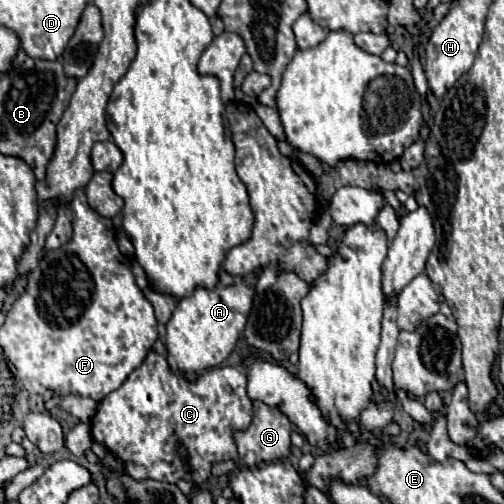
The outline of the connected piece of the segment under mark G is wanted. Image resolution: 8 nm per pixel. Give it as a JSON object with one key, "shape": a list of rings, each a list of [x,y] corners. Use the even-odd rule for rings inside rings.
{"shape":[[[254,401],[254,417],[250,427],[246,431],[234,431],[240,467],[247,467],[241,458],[244,451],[252,451],[250,454],[245,453],[245,457],[250,456],[250,462],[254,462],[254,465],[286,457],[290,449],[290,431],[292,423],[284,413],[280,413],[280,409],[264,405],[262,401]]]}

